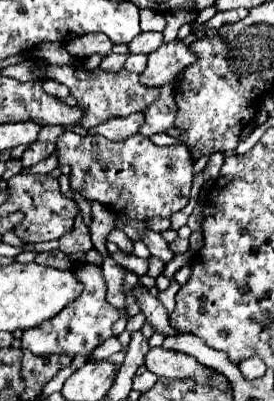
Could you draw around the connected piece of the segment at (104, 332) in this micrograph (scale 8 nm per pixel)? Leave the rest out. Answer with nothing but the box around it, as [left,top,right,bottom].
[22,263,120,357]

